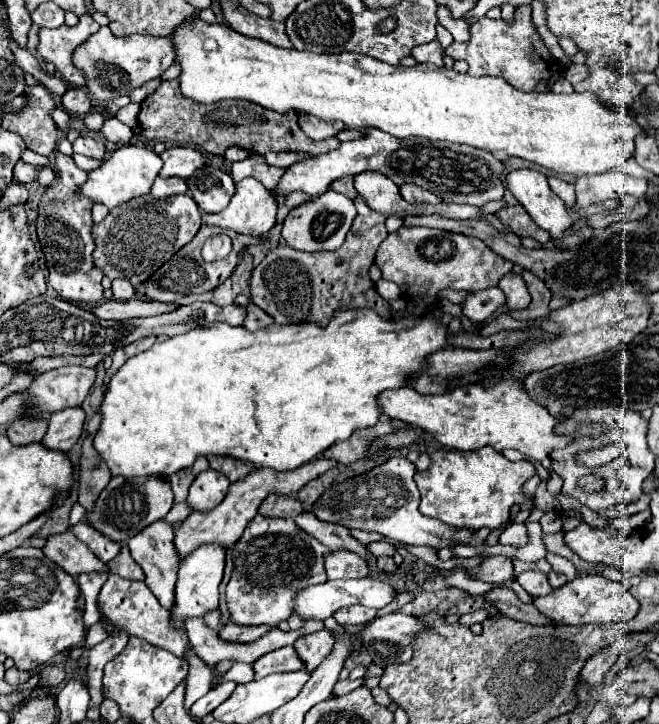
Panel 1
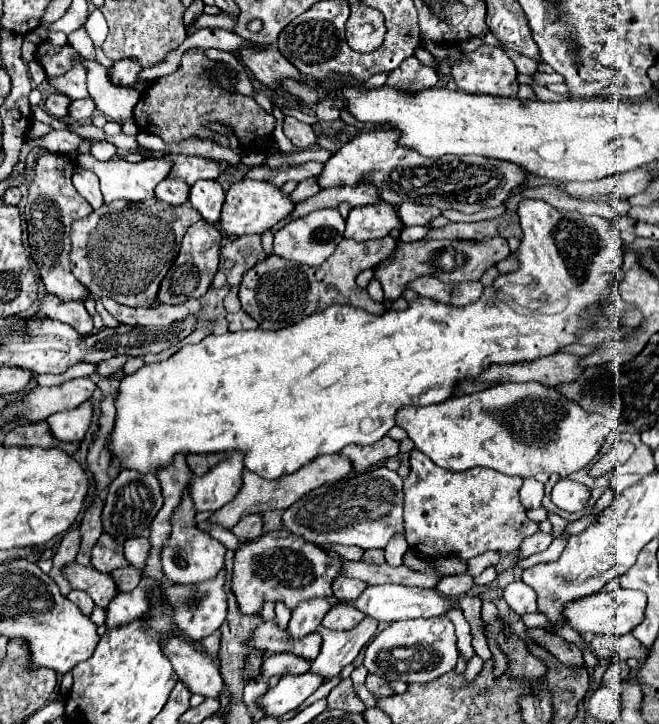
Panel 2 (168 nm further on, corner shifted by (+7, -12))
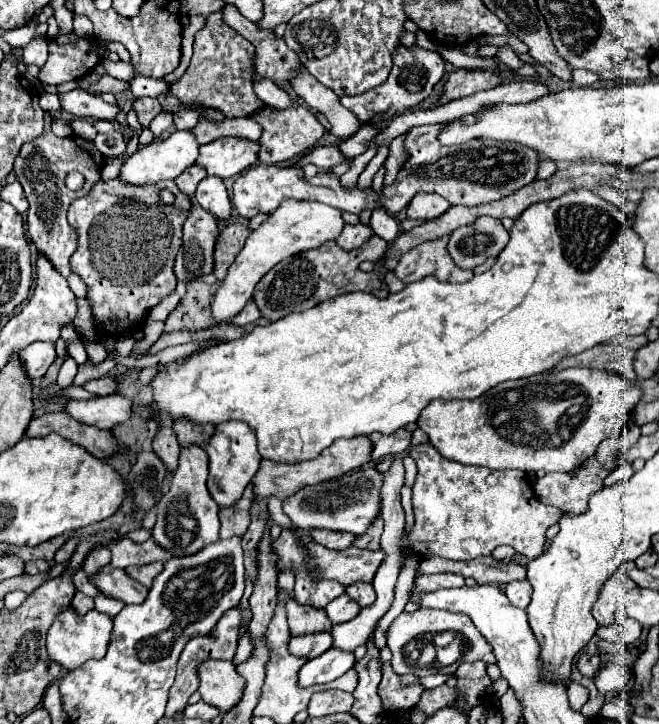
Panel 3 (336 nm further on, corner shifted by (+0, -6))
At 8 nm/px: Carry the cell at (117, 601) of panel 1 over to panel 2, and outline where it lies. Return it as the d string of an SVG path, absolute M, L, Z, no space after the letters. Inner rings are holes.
M161 636L161 650L173 664L173 670L179 676L179 680L193 694L203 694L213 698L219 696L223 688L223 680L219 674L217 660L203 656L191 644L173 636Z

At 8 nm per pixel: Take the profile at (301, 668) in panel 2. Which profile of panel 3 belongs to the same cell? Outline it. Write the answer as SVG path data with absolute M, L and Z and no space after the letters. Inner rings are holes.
M326 630L324 634L300 634L290 640L290 652L306 658L316 658L332 646L332 634Z

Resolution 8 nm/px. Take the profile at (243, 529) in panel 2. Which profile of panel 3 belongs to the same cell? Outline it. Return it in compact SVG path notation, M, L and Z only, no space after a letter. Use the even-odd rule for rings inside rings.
M220 508L220 538L242 536L250 524L250 514L246 510Z

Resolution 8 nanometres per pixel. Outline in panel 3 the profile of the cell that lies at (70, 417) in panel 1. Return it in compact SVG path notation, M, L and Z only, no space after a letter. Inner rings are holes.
M122 394L90 400L70 400L66 404L66 412L82 424L110 430L132 416L132 400Z

